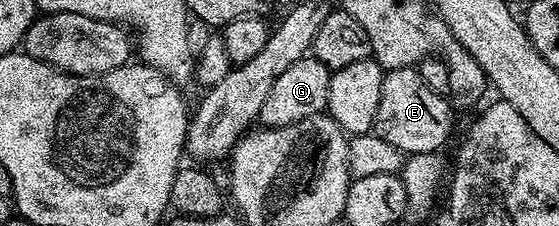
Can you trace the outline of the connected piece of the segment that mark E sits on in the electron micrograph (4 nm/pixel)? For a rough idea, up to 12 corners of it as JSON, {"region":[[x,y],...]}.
{"region":[[418,70],[383,77],[374,131],[404,154],[439,152],[452,101]]}

